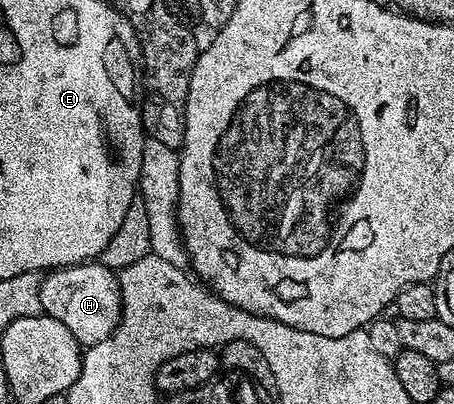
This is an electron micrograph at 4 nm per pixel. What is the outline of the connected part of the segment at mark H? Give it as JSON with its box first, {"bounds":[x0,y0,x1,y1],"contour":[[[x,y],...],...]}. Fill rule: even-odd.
{"bounds":[40,261,121,347],"contour":[[[100,261],[80,262],[77,266],[50,271],[40,286],[41,310],[67,326],[82,347],[99,344],[115,332],[121,318],[121,284],[118,275]]]}

